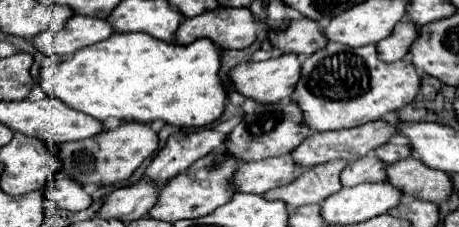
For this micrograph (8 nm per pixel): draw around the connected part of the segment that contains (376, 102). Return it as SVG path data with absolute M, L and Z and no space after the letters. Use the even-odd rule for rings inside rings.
M328 42L326 48L314 52L302 62L300 80L292 94L298 108L302 108L302 124L310 126L314 132L356 128L370 120L394 112L410 104L420 90L420 76L410 64L410 58L386 64L378 58L374 44L350 48L344 44ZM370 118L370 120L360 120ZM356 120L356 124L354 124Z

